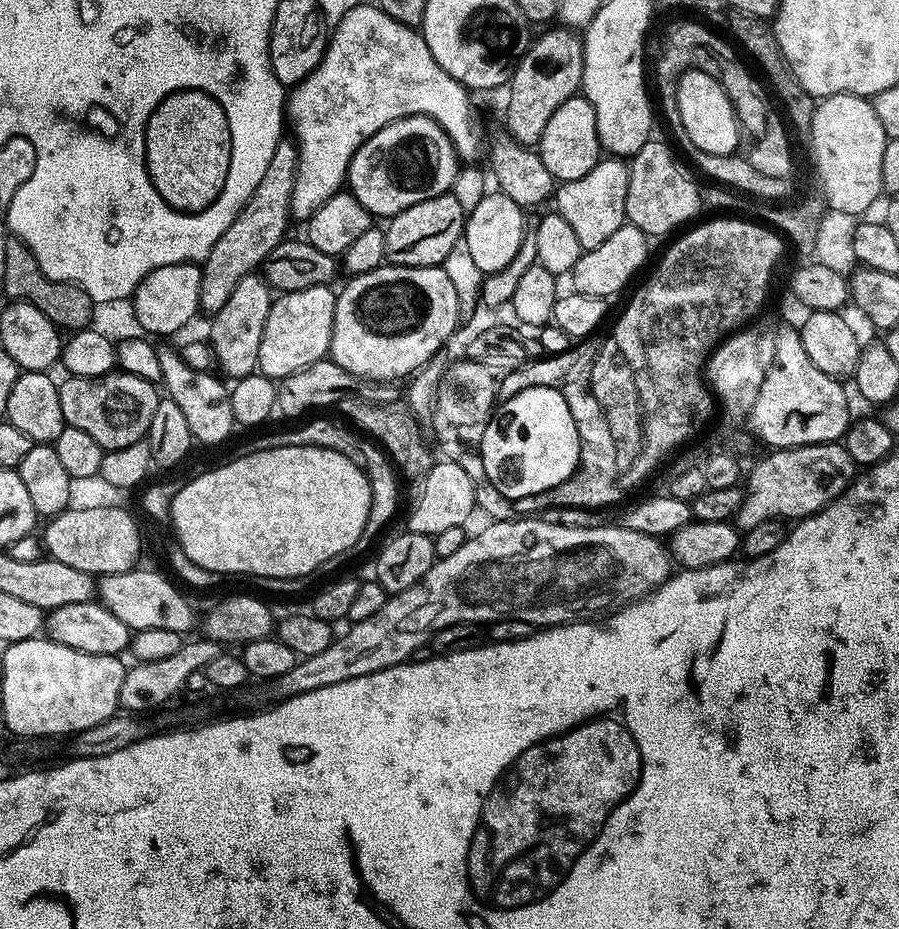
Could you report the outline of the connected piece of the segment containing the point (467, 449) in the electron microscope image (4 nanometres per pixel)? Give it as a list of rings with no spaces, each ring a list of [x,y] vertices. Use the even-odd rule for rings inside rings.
[[[461,358],[447,365],[441,380],[436,386],[436,400],[430,409],[431,415],[436,415],[436,440],[440,444],[450,442],[454,449],[453,457],[462,460],[461,464],[474,483],[476,483],[476,496],[484,496],[488,500],[489,517],[496,520],[509,519],[513,501],[505,500],[500,492],[492,492],[492,483],[486,474],[486,466],[482,466],[480,443],[482,434],[486,434],[486,426],[497,407],[497,385],[488,384],[489,362],[478,362]]]

